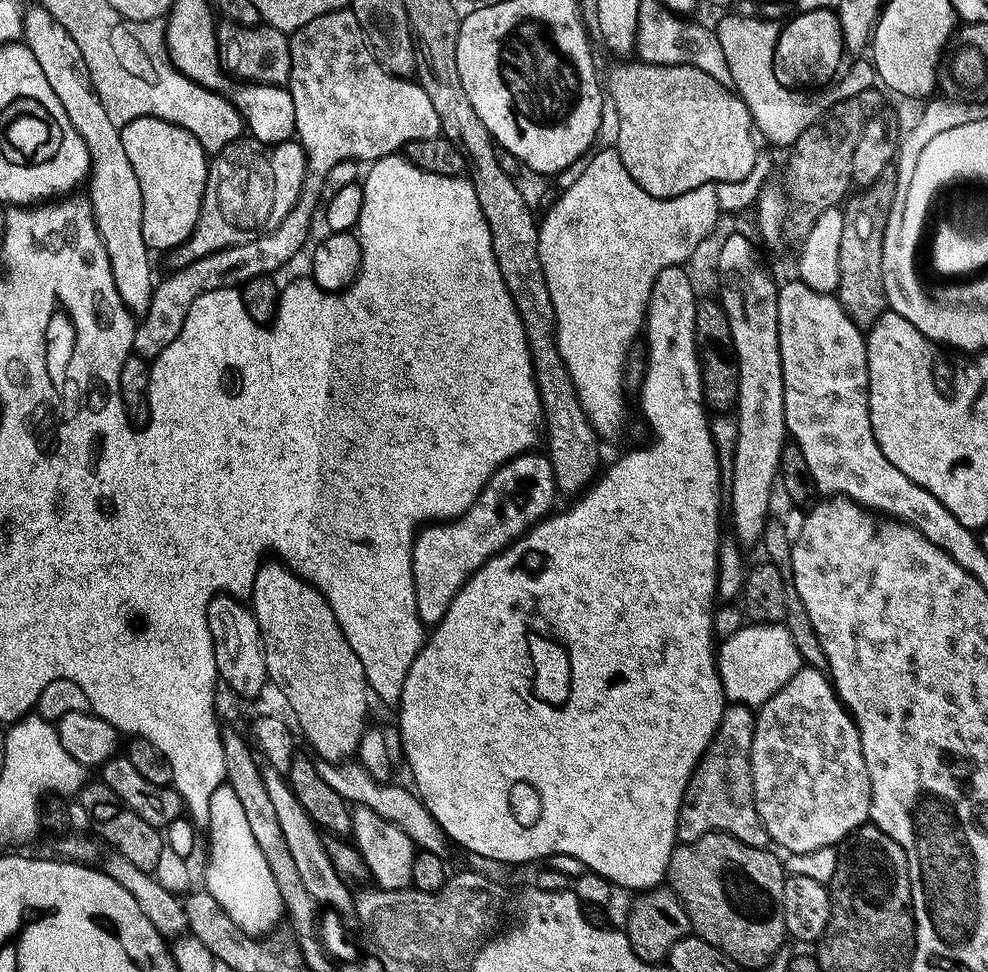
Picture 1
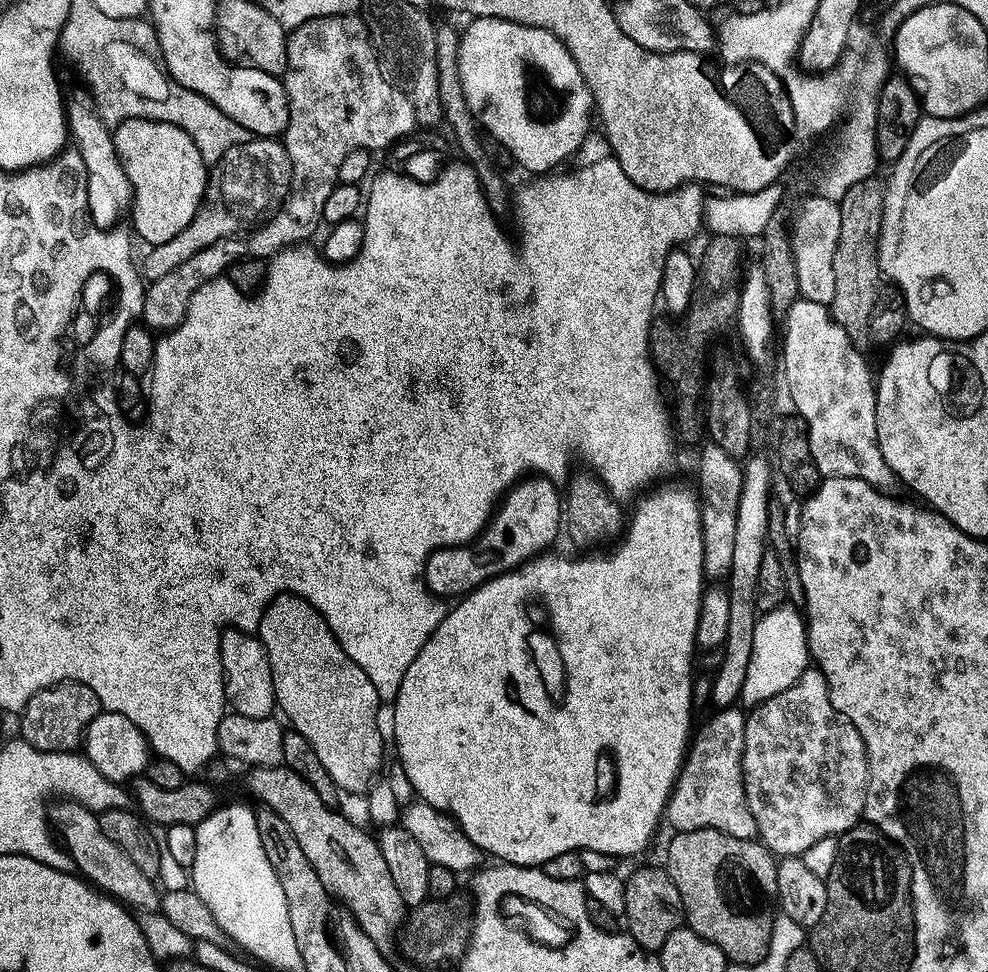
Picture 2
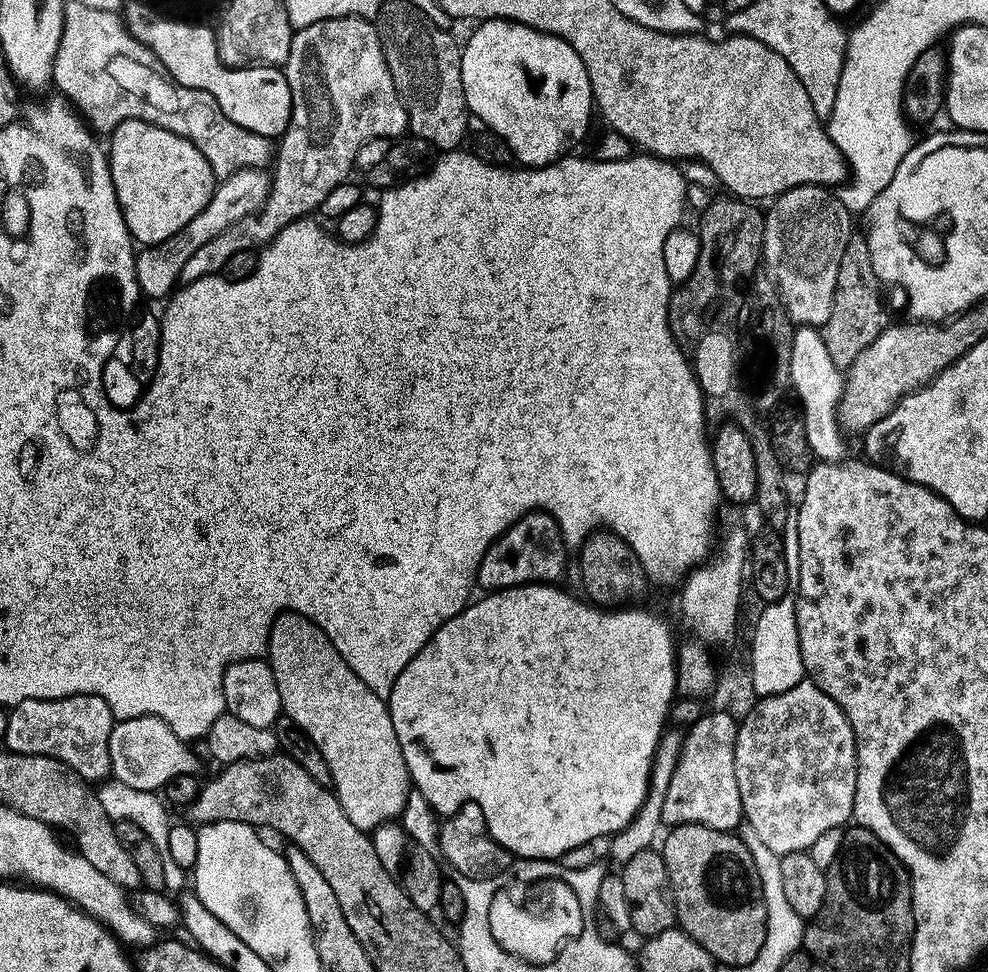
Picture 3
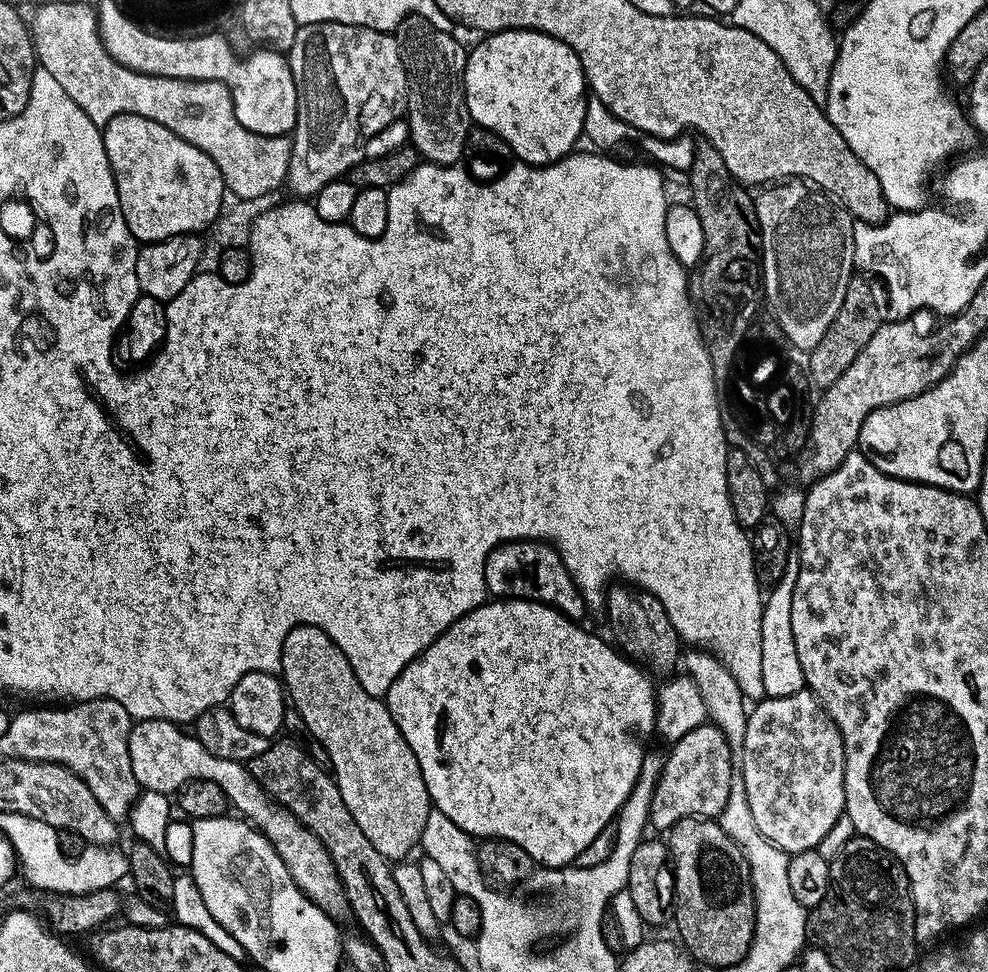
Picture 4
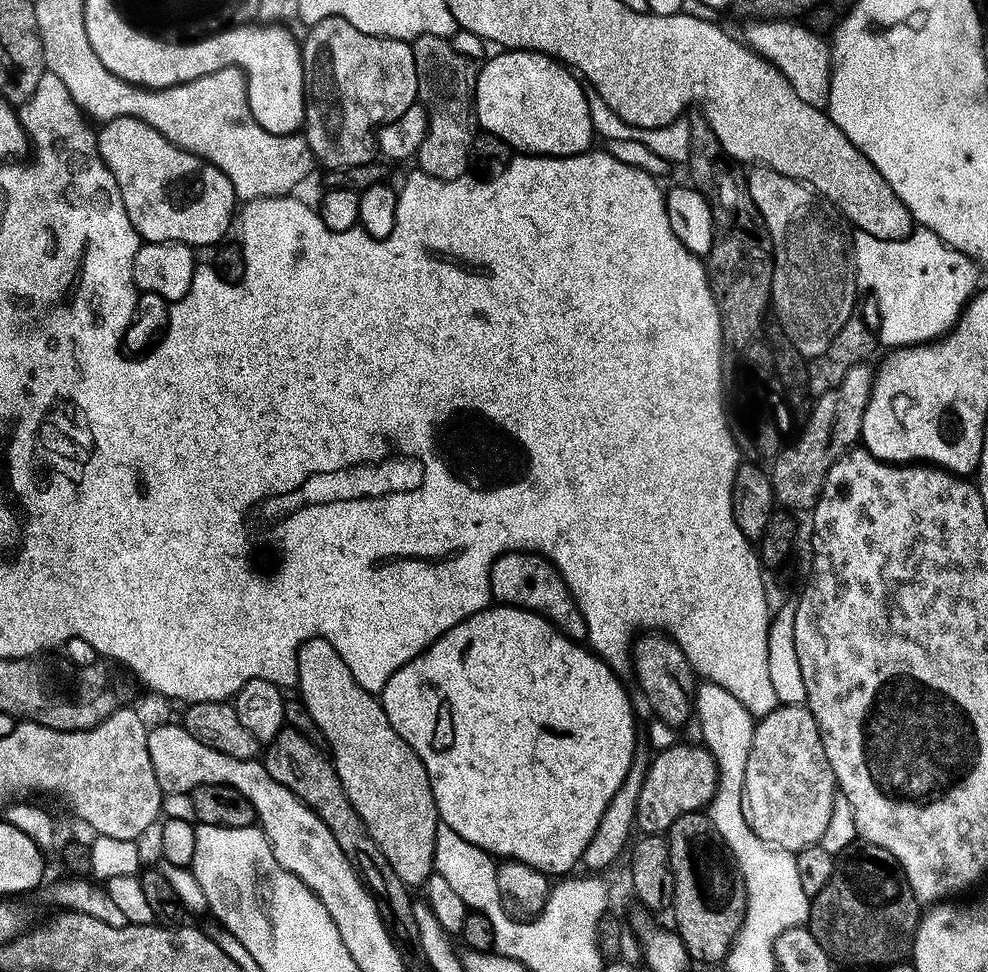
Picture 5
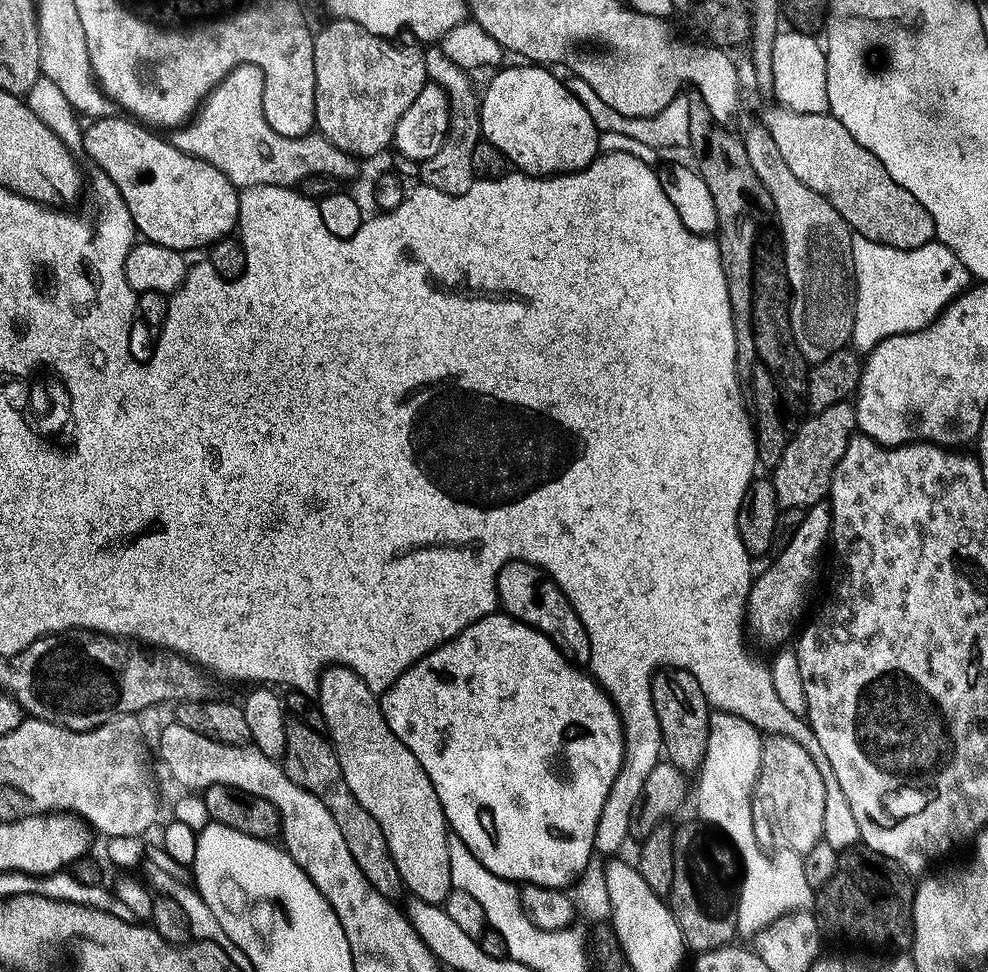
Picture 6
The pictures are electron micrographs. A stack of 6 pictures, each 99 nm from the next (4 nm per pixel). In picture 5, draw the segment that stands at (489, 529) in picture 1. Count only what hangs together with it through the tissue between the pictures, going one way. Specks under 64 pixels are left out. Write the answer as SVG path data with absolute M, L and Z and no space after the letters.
M506 552L492 563L490 583L493 601L519 605L548 617L569 640L580 642L587 637L588 627L584 615L576 609L576 599L551 560L537 556L535 552Z

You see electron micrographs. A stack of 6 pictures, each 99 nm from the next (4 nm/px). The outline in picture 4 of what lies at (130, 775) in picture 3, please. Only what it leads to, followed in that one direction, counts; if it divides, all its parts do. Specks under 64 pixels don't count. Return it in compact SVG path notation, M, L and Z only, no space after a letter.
M141 720L133 723L132 732L128 735L128 753L130 754L130 770L134 772L134 778L149 793L152 794L175 794L180 791L181 786L187 780L205 780L206 782L218 782L222 790L228 796L228 803L233 809L237 808L239 815L247 823L255 826L260 833L272 843L272 849L282 858L284 865L290 870L292 881L304 893L305 899L310 900L315 907L327 912L333 918L340 917L341 912L349 911L348 899L345 898L344 886L340 881L340 876L333 866L333 860L330 858L326 846L308 828L303 828L295 816L292 816L286 809L280 807L267 792L263 786L256 781L247 770L245 765L238 762L230 762L226 758L214 758L210 750L198 742L195 735L186 733L177 725L171 724L169 720Z

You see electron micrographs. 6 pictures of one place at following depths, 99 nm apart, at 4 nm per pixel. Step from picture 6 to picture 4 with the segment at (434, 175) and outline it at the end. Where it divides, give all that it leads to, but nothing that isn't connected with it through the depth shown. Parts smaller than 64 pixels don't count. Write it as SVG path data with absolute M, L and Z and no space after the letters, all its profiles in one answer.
M409 14L394 29L400 43L402 66L408 79L406 121L410 144L430 164L456 166L461 163L464 148L469 147L470 117L464 97L464 71L468 52L452 32L438 30L426 18Z

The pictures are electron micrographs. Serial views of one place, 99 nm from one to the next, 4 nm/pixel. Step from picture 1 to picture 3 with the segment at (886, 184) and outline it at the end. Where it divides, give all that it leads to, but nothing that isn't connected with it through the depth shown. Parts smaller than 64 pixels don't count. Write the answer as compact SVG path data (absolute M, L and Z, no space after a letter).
M854 234L842 252L830 316L820 328L826 350L841 370L852 365L858 354L866 350L890 323L880 298L880 287L882 281L873 265L868 239L865 235Z

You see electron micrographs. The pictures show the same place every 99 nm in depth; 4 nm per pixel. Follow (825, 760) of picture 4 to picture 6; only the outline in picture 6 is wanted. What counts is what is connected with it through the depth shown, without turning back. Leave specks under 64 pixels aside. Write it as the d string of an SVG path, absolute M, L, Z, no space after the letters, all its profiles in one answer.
M768 736L762 746L760 759L760 773L756 776L756 783L752 790L752 821L754 834L761 841L772 840L776 848L788 854L803 854L810 850L818 841L824 839L822 817L826 807L826 786L822 786L821 775L814 766L814 758L806 754L806 750L794 738L785 736Z

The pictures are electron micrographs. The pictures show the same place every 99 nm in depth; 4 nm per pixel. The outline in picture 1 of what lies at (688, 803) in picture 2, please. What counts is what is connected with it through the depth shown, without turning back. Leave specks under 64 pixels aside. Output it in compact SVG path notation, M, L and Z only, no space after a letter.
M728 704L720 713L714 738L696 763L680 803L680 817L676 823L679 843L689 844L707 832L729 832L734 838L746 842L746 846L769 847L768 831L762 826L762 818L756 809L752 785L755 725L756 712L744 704Z

